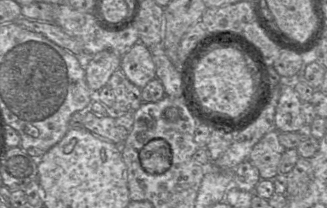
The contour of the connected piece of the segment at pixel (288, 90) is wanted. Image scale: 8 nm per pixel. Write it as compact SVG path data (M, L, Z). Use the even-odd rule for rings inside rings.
M284 82L274 118L275 129L279 133L297 132L305 124L302 103L293 88L293 83Z

